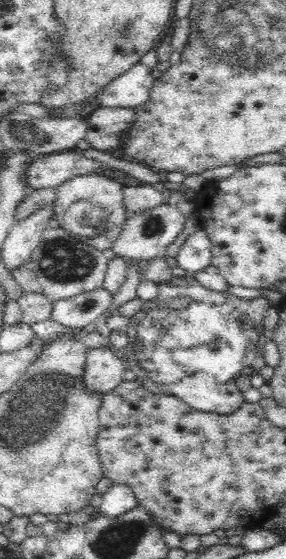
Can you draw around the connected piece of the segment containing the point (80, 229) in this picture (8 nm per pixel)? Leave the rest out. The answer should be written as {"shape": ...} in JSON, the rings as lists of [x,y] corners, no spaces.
{"shape":[[[76,176],[58,186],[55,200],[55,219],[59,227],[77,240],[110,254],[112,245],[120,234],[128,214],[123,205],[123,186],[104,176]]]}

